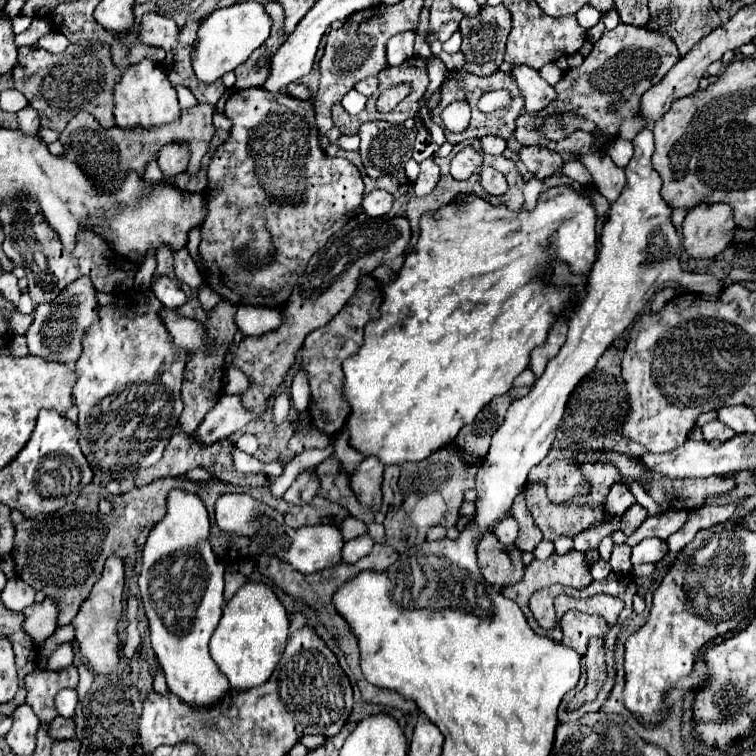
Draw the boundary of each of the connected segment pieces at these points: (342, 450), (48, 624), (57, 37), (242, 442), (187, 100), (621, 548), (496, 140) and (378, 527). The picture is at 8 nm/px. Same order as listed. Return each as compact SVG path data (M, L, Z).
M342 428L338 434L334 434L334 446L336 446L336 456L342 462L344 470L356 470L358 464L364 460L364 454L358 452L352 444L350 444L350 432L348 428Z
M44 598L42 602L24 610L24 616L26 616L24 630L28 630L28 634L32 634L32 640L36 644L42 644L56 630L58 602L52 598Z
M52 31L45 34L38 41L38 46L54 54L63 52L70 42L61 32Z
M242 434L242 436L236 438L236 448L238 450L244 450L248 454L254 454L258 450L258 440L252 434Z
M178 86L177 96L180 108L182 108L182 110L192 108L198 104L195 96L190 92L190 90L188 90L188 88L184 86Z
M618 544L618 546L614 546L612 556L610 556L610 566L612 566L614 572L626 574L626 572L632 568L632 564L630 564L630 550L632 550L632 548L630 548L628 544Z
M486 135L480 138L482 150L490 155L501 155L506 149L506 140L494 135Z
M370 522L370 524L366 524L366 534L374 540L374 542L381 542L385 541L385 529L382 524L376 524L376 522Z

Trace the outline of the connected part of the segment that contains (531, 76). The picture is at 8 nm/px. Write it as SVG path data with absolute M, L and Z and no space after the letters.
M514 66L510 74L524 96L528 112L536 112L554 100L554 88L538 74L538 70L532 70L528 66Z

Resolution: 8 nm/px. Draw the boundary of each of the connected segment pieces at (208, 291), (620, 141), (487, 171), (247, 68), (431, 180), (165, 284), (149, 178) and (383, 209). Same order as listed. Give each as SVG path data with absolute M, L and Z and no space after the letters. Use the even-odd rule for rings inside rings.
M202 284L202 288L198 290L198 300L200 300L200 304L202 304L202 308L204 310L212 310L214 308L214 304L216 302L220 302L222 298L210 288L210 286L206 286L206 284Z
M616 138L610 148L608 148L608 154L612 156L614 164L618 166L626 166L634 154L634 144L630 140L624 140L624 138Z
M484 166L484 168L480 170L480 184L482 184L482 188L484 188L488 194L492 194L492 196L500 196L500 194L504 194L506 188L508 188L504 176L502 176L498 170L490 168L490 166Z
M252 54L252 58L248 58L248 62L244 62L242 66L238 66L236 72L236 88L250 88L250 86L262 86L268 78L268 66L264 66L264 70L256 70L256 62L262 54Z
M432 158L422 160L422 162L420 162L420 176L418 176L416 184L414 184L416 196L426 196L426 194L430 194L430 192L434 190L434 186L436 186L438 178L440 178L440 170L438 170L436 162L434 162Z
M154 276L152 292L168 308L178 308L186 302L186 296L180 290L180 286L174 280L170 280L168 276Z
M152 162L152 166L148 166L148 170L144 172L144 182L148 182L148 184L158 184L158 182L162 182L162 180L164 180L164 176L162 176L158 164Z
M372 190L372 192L364 194L362 208L364 208L364 214L368 214L368 216L384 216L390 212L392 202L394 202L394 198L386 190Z

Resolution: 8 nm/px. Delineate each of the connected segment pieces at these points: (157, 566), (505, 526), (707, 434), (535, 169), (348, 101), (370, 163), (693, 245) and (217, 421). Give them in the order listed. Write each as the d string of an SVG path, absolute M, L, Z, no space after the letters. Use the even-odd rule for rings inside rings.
M174 488L168 494L166 516L150 530L144 544L138 586L150 622L150 642L158 664L166 672L168 688L190 704L214 704L230 688L228 678L208 654L208 640L224 606L222 576L224 564L218 562L210 546L210 516L204 502L198 494ZM158 586L166 592L158 592Z
M506 518L504 522L500 522L500 526L496 526L494 530L494 536L504 544L514 544L516 536L518 536L518 522L514 518Z
M712 420L712 422L708 422L706 426L702 426L702 432L704 432L704 440L720 440L720 442L724 442L724 440L728 440L728 438L732 438L734 436L734 430L730 430L728 426L724 426L720 420Z
M524 146L520 148L518 156L524 162L524 166L540 180L550 178L564 162L558 152L542 148L542 146Z
M350 90L344 98L342 98L342 106L348 114L360 114L360 110L366 108L366 96L362 96L356 90Z
M368 122L358 130L360 156L370 178L398 174L404 170L404 158L412 152L414 132L394 128L388 122Z
M700 204L692 208L682 224L682 244L688 256L710 260L724 252L724 240L732 240L734 216L728 204Z
M222 394L218 404L210 410L200 428L194 432L194 436L204 444L214 444L226 436L232 436L234 432L240 432L254 418L256 414L244 406L238 394Z

